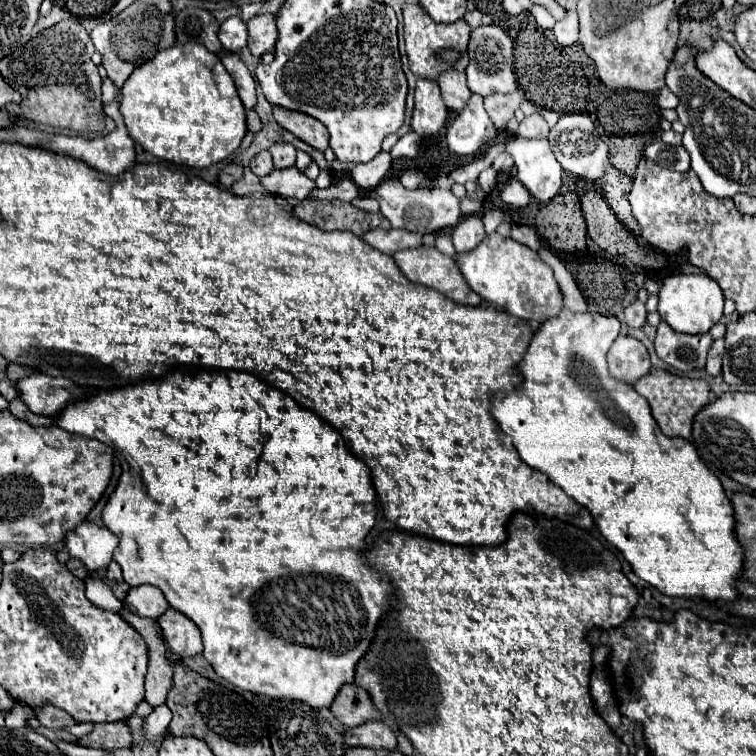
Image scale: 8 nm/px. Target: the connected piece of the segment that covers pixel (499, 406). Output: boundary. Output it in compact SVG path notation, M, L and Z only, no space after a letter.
M563 309L557 317L547 319L541 329L535 331L531 345L523 357L523 361L519 363L519 371L523 375L523 385L519 385L513 393L497 399L493 403L493 417L497 419L499 427L513 439L515 449L519 451L521 459L533 467L543 471L555 485L559 485L569 497L573 497L577 503L581 503L583 507L591 509L591 515L595 519L597 529L601 531L601 535L613 545L617 547L623 557L629 561L629 565L633 567L635 575L639 575L643 581L651 583L653 587L657 587L663 595L669 597L685 597L685 599L705 599L705 601L735 601L737 597L737 579L743 573L743 547L735 537L735 517L733 517L733 505L729 501L729 497L723 491L721 481L717 479L717 475L699 459L695 447L683 439L683 437L667 437L661 433L657 421L651 415L651 409L645 401L645 397L641 397L631 385L619 383L615 381L609 371L607 371L607 361L605 361L605 353L611 347L611 343L615 341L615 337L619 335L619 319L617 317L607 317L601 313L571 313L567 309Z

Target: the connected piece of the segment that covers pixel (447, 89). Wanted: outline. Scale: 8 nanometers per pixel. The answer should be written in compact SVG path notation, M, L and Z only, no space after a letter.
M455 69L441 73L439 87L441 87L441 95L443 95L445 105L455 113L459 113L471 97L471 91L465 81L465 73L459 73Z

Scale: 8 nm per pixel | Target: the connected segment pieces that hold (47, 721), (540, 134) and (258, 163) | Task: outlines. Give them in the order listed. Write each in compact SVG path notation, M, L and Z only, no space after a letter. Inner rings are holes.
M33 705L31 707L35 711L35 717L41 721L41 725L45 727L53 727L53 729L61 729L65 725L73 725L73 717L69 717L65 711L57 709L55 705Z
M533 113L519 123L517 135L525 137L525 139L543 139L549 135L549 125L545 123L545 119L539 113Z
M261 151L261 153L257 153L257 155L251 159L249 169L251 169L255 175L259 175L259 177L269 175L269 173L273 171L273 161L271 161L269 151Z

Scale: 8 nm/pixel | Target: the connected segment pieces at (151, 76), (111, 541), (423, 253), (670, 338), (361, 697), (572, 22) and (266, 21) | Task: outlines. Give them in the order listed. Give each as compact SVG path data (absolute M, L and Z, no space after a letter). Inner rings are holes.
M197 43L183 45L183 49L179 45L173 45L157 53L157 57L153 57L145 65L137 67L121 89L121 113L129 135L149 153L187 167L209 167L223 161L239 149L247 133L245 107L241 105L241 99L237 95L233 77L227 73L215 53Z
M83 521L81 525L77 525L77 529L65 535L67 551L71 553L71 557L81 559L89 571L107 567L113 559L113 551L117 545L119 539L115 533L89 521Z
M415 247L415 249L403 249L403 251L397 251L393 253L393 259L397 263L397 267L401 269L401 273L413 281L413 283L419 283L419 285L425 285L425 287L433 287L437 291L441 291L443 295L447 295L449 299L457 301L457 303L463 303L463 305L479 305L481 303L481 297L477 293L473 293L473 289L469 287L469 283L465 281L463 273L459 271L457 263L455 263L455 257L451 255L443 255L439 249L435 247Z
M661 321L657 327L655 351L659 359L663 359L667 365L687 373L705 367L705 357L711 347L711 341L713 339L709 333L685 335L673 331L665 321Z
M359 685L341 687L341 691L337 693L331 705L331 711L347 727L355 727L367 721L381 719L381 713L375 709L369 693L361 689Z
M569 11L565 21L557 21L553 27L555 39L561 45L575 45L579 41L579 19L575 11Z
M255 15L249 23L249 49L255 57L261 57L265 51L273 49L277 43L277 23L275 15Z

